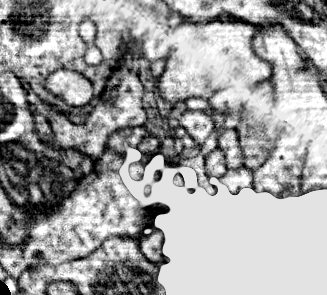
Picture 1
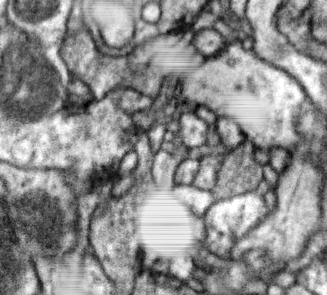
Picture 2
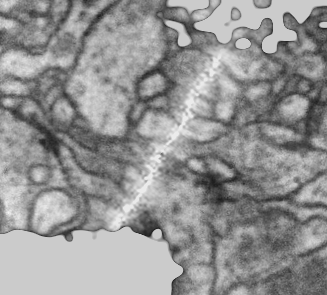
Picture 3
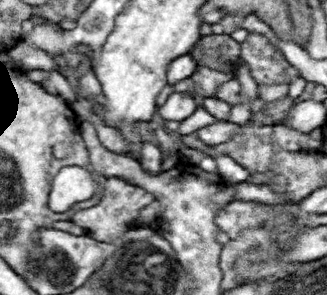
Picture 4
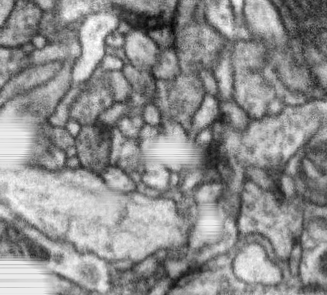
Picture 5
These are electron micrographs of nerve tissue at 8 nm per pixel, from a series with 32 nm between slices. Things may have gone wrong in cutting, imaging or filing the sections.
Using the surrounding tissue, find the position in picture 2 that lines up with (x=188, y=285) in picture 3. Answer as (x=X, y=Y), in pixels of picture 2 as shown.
(x=12, y=138)

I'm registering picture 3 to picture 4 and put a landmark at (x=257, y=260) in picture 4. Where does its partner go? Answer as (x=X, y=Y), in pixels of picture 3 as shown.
(x=250, y=256)

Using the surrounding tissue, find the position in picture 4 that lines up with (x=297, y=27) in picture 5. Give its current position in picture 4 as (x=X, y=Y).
(x=296, y=275)

